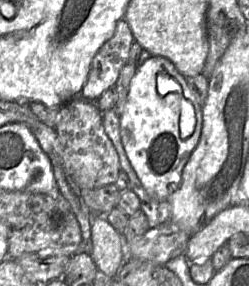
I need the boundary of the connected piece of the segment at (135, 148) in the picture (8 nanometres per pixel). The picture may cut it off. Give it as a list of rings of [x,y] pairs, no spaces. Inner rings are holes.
[[[151,56],[131,79],[120,118],[120,136],[126,155],[146,192],[167,202],[181,181],[182,170],[202,131],[202,106],[185,78],[166,58]]]

